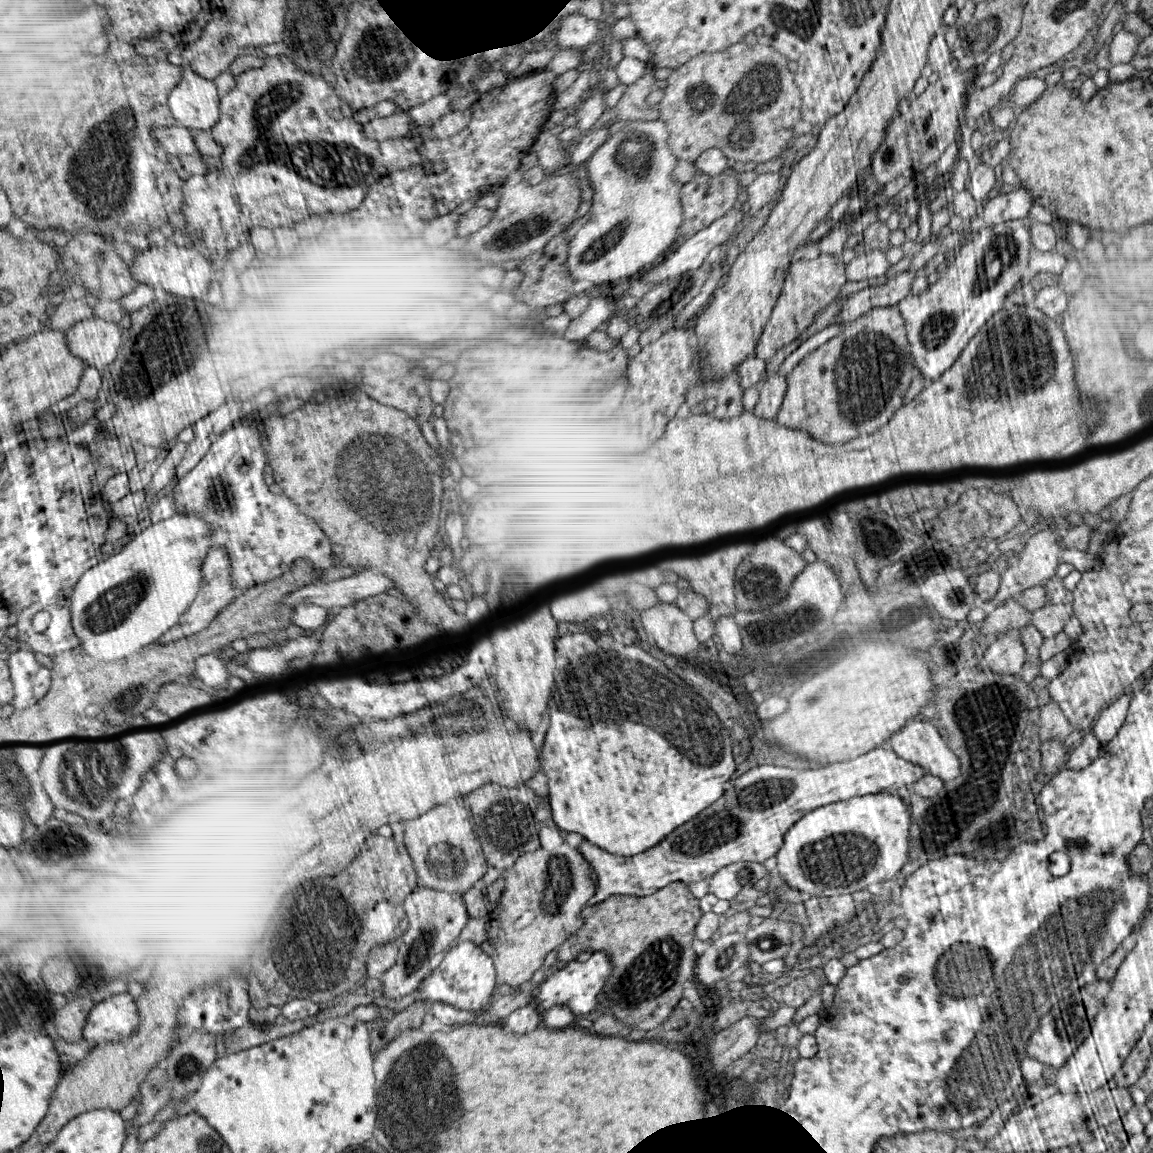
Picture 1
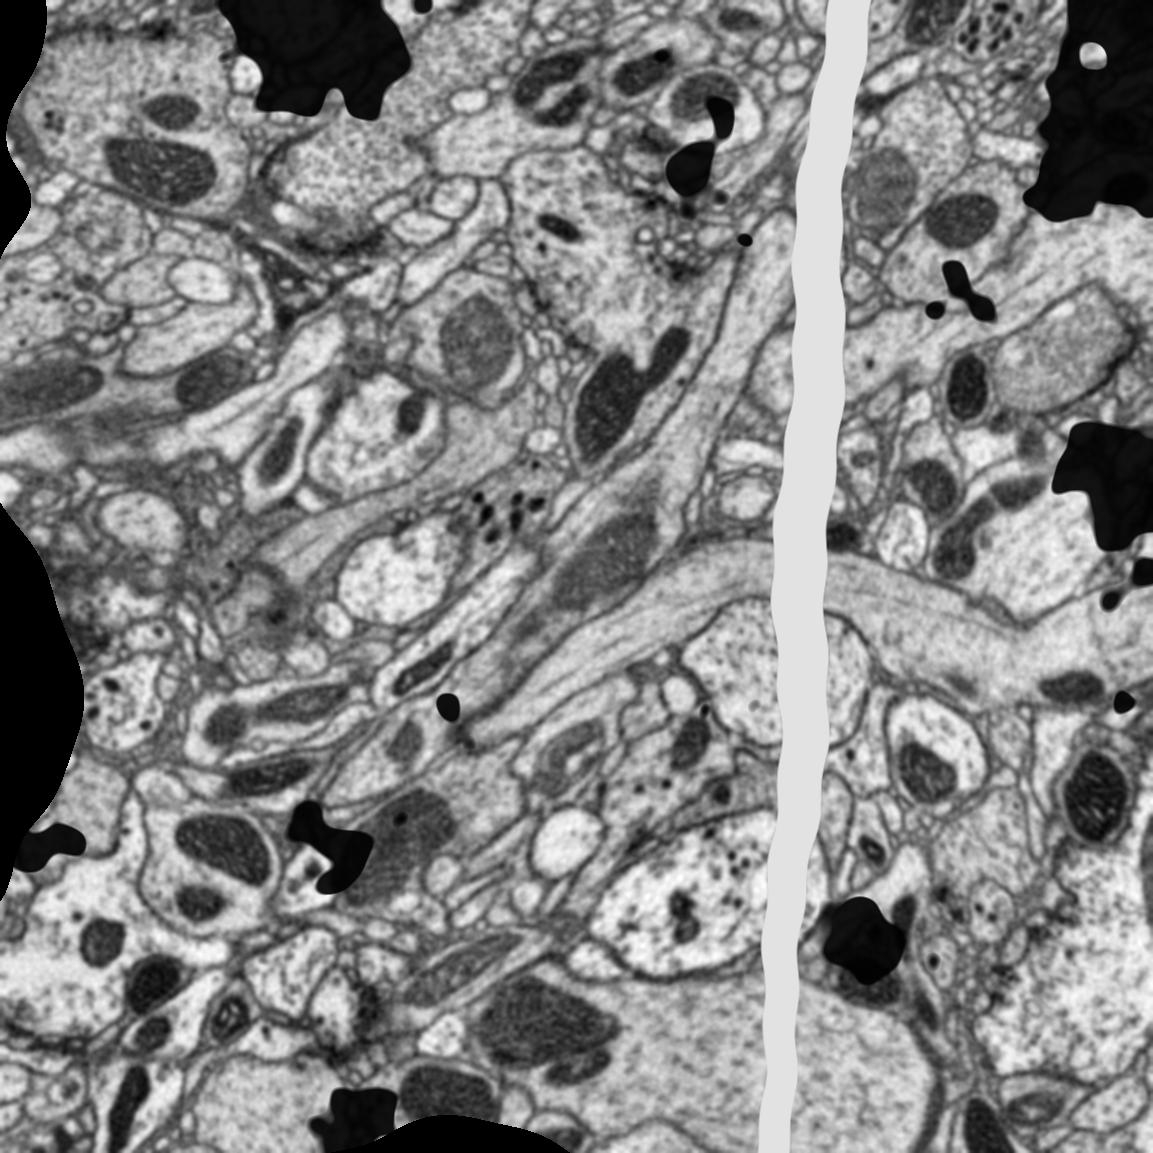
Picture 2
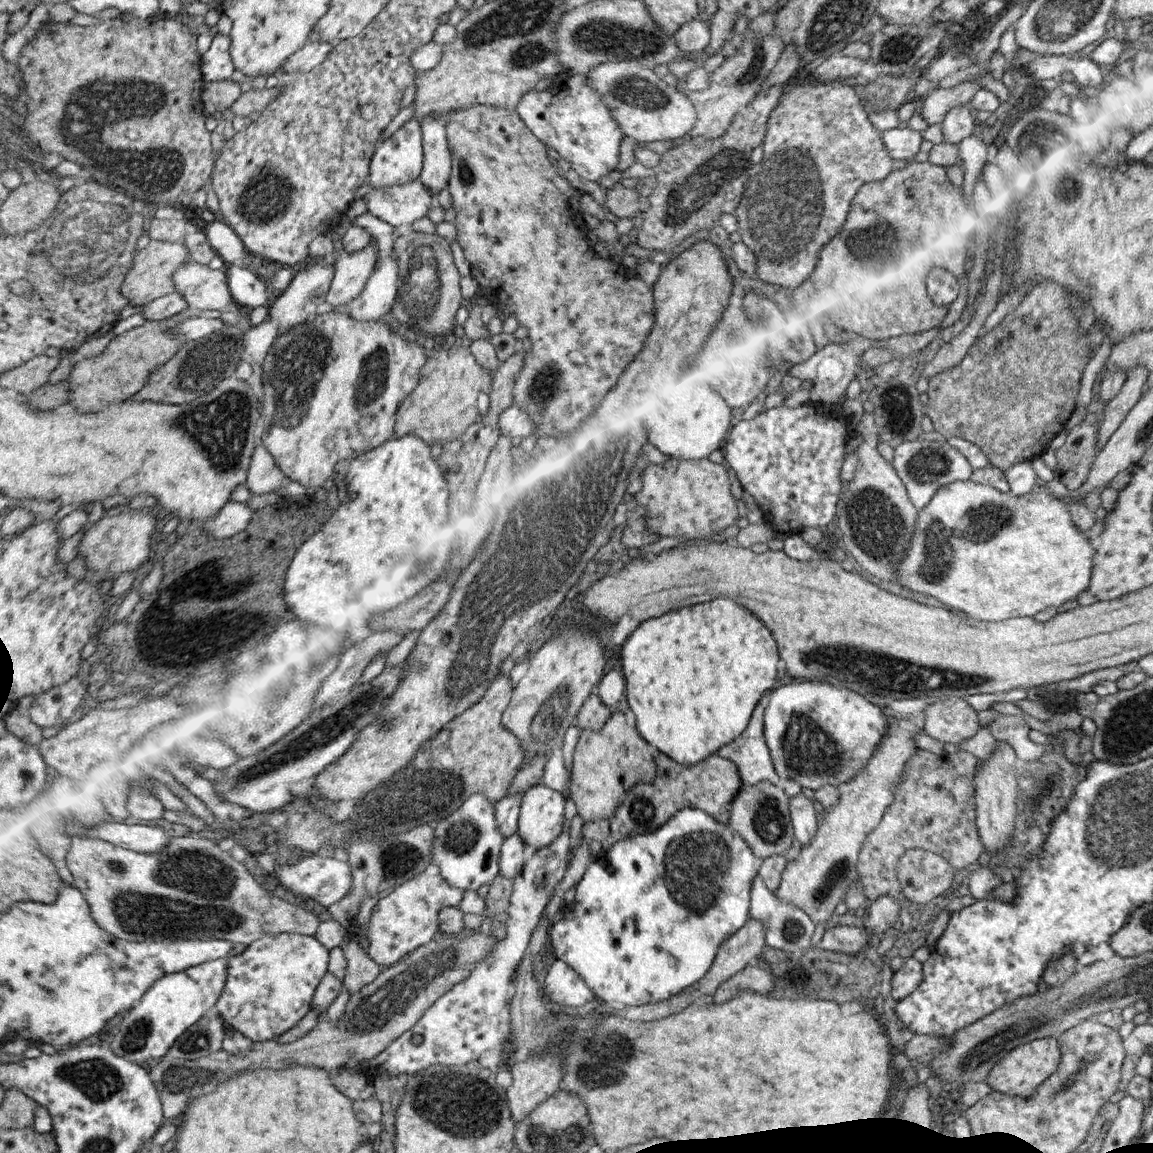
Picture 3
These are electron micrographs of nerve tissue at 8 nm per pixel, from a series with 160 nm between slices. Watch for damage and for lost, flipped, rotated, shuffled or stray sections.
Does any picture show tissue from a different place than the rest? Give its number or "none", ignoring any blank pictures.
none

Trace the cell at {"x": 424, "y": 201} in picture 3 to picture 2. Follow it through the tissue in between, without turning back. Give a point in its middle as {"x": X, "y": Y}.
{"x": 419, "y": 227}

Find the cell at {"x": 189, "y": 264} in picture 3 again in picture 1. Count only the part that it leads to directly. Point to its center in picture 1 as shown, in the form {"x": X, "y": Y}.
{"x": 97, "y": 344}

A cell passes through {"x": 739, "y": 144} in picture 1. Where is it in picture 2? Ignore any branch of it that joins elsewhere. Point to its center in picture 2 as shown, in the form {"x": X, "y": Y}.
{"x": 747, "y": 7}

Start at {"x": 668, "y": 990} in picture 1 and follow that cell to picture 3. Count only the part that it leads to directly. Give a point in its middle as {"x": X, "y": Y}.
{"x": 711, "y": 787}

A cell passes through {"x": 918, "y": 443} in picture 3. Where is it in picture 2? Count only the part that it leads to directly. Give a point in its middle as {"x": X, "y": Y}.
{"x": 980, "y": 446}

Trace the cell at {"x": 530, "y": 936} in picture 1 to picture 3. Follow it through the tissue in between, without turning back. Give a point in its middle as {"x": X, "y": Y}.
{"x": 601, "y": 768}

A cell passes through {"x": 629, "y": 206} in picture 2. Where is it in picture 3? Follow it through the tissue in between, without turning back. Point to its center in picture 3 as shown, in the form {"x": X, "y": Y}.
{"x": 584, "y": 313}

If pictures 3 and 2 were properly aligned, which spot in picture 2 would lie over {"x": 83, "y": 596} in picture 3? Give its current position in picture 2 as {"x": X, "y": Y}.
{"x": 159, "y": 554}

